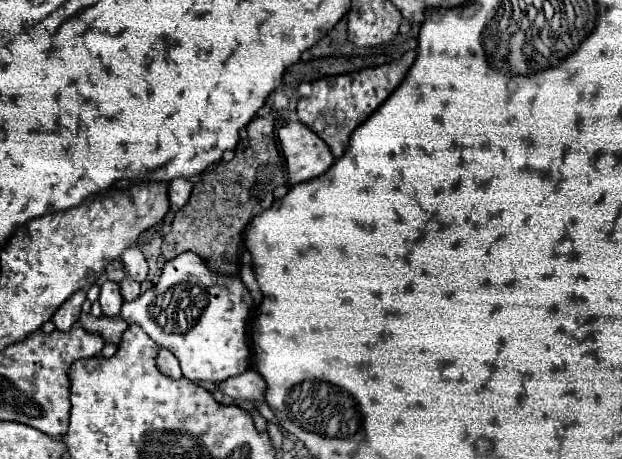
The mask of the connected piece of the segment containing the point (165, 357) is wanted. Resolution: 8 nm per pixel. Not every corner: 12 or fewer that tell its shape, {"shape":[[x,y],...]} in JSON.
{"shape":[[166,349],[158,353],[158,367],[170,377],[182,377],[176,357]]}

